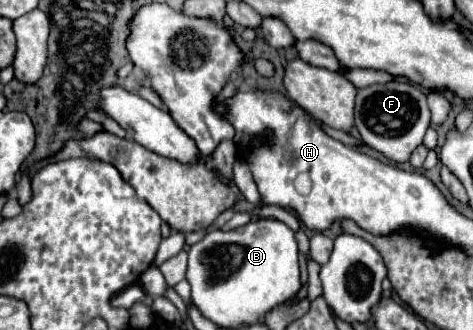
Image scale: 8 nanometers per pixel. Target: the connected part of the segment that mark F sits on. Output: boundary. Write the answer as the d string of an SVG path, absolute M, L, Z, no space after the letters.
M393 80L359 90L355 102L355 128L359 130L363 142L385 154L389 160L407 162L411 152L423 142L425 130L429 128L429 108L425 92L409 82Z

